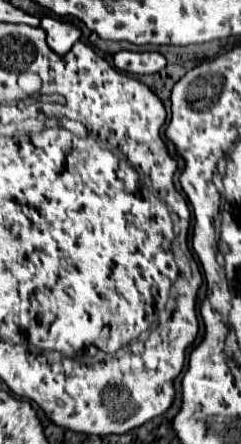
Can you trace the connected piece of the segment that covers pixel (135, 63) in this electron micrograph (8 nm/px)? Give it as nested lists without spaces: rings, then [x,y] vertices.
[[[121,50],[113,56],[115,66],[127,74],[155,74],[165,68],[167,60],[159,52],[131,52]]]

